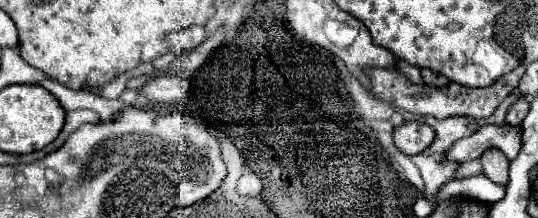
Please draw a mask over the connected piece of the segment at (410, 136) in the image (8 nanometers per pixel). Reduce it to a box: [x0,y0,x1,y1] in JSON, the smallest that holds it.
[395,122,435,154]

